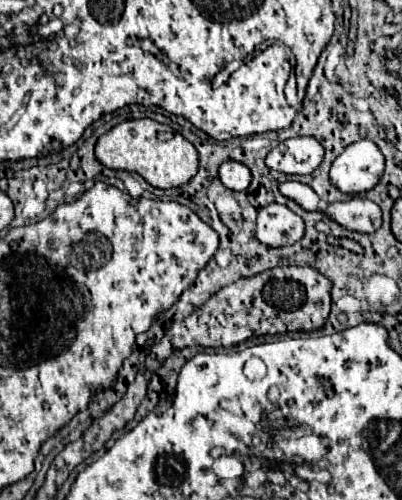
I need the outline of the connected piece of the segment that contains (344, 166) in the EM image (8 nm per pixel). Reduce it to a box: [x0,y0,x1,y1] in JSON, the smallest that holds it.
[331,140,385,194]

